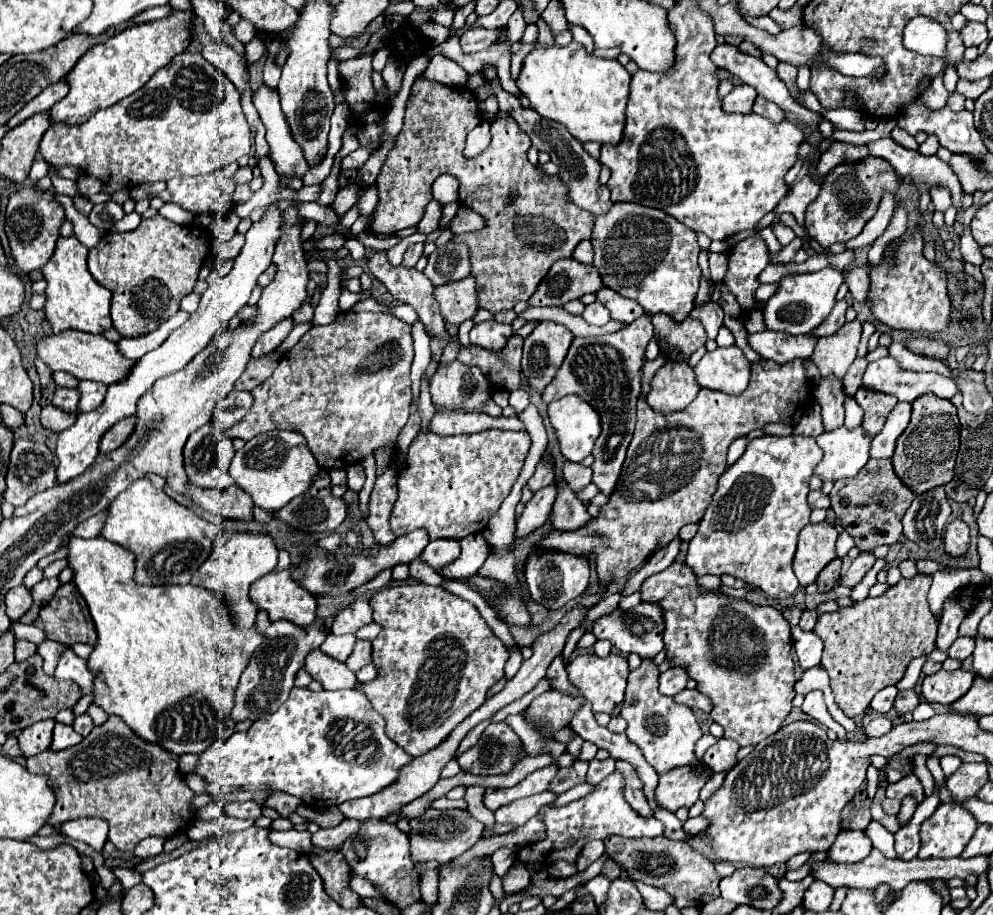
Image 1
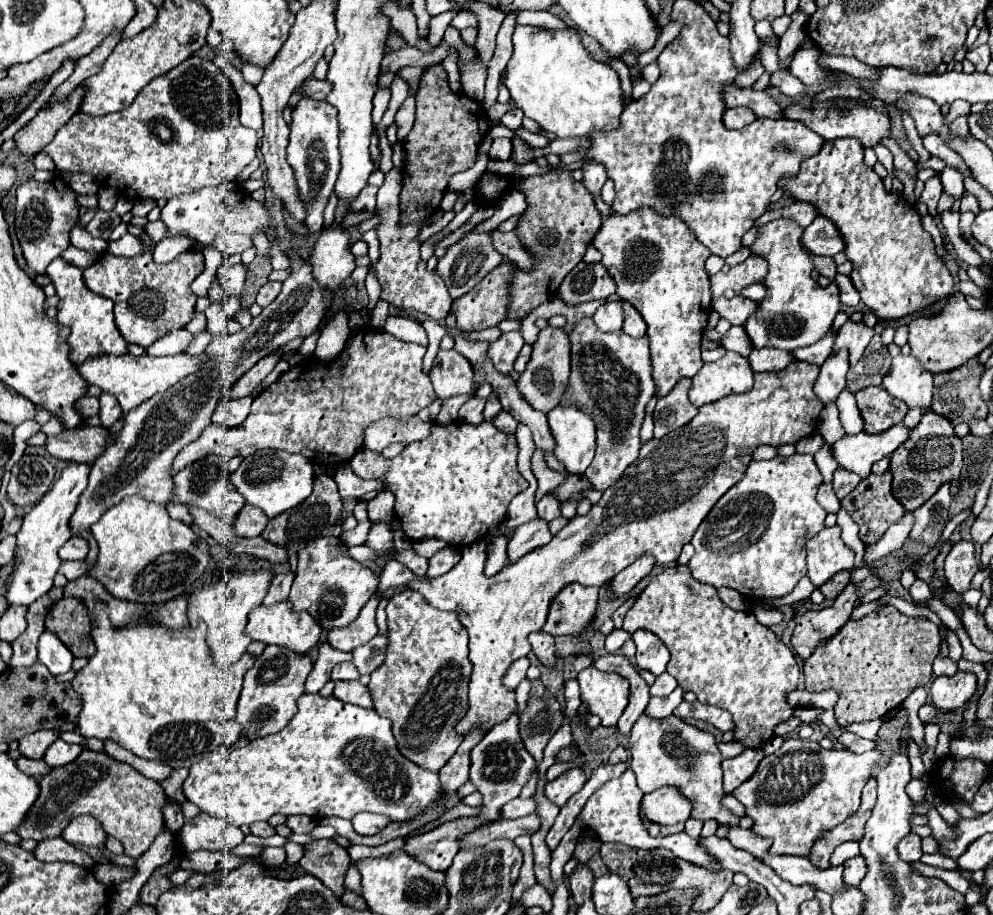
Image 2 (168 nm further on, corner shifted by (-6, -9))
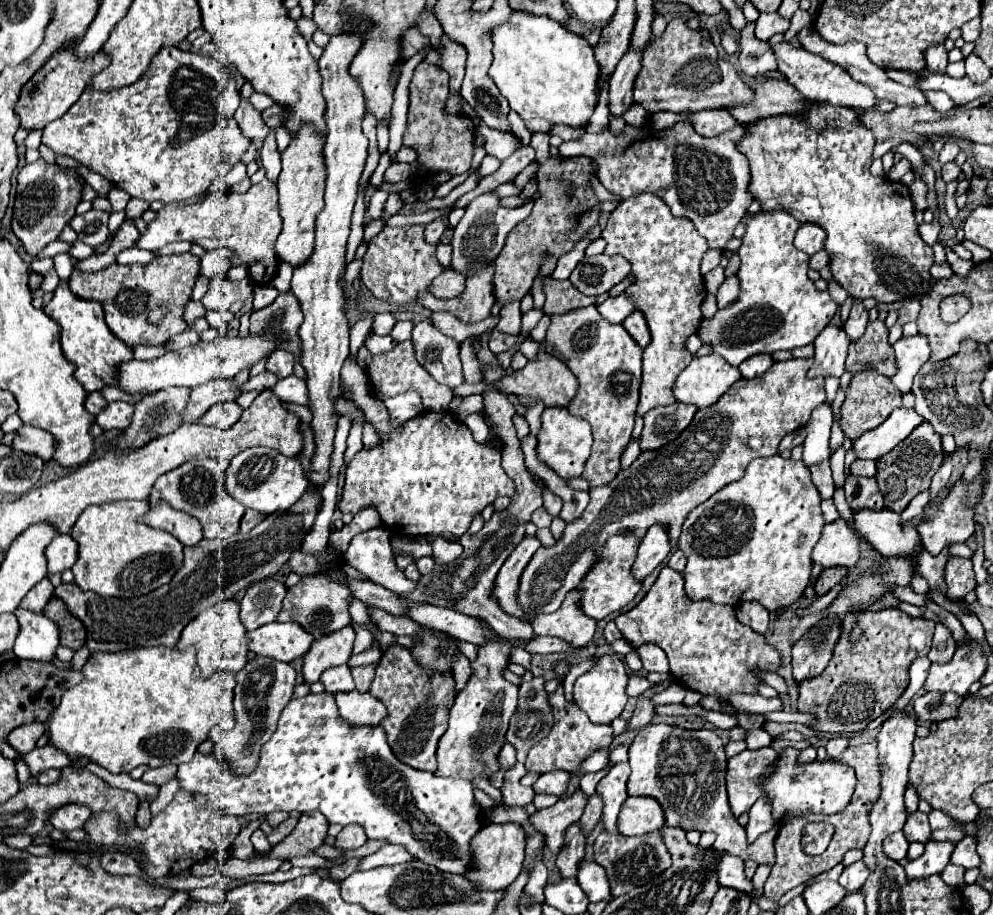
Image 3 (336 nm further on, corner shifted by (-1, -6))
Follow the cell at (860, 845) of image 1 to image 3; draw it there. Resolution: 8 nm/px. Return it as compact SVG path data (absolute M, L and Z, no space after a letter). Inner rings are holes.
M858 861L858 863L848 865L848 867L844 869L844 873L840 875L838 881L840 881L840 885L842 885L846 891L854 893L854 891L858 891L858 889L866 883L868 875L870 875L868 867L866 867L862 861Z

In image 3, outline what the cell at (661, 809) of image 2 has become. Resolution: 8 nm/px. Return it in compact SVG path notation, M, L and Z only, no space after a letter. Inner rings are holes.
M628 797L618 813L618 831L622 835L644 835L662 827L662 807L658 807L654 799Z

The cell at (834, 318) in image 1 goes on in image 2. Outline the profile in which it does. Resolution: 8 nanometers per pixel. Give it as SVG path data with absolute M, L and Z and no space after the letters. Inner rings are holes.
M829 330L827 336L823 336L819 342L815 342L813 346L807 346L807 348L799 348L793 352L793 356L797 360L803 360L803 362L811 362L811 364L817 364L821 366L827 356L831 354L831 348L833 348L833 342L835 342L835 336L837 332L835 330Z

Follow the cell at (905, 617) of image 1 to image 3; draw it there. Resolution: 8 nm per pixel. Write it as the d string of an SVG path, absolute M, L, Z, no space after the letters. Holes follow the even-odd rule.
M898 609L854 613L846 617L846 623L862 627L862 639L848 643L848 635L842 635L822 675L808 679L800 687L798 711L816 717L814 731L862 731L870 721L886 713L908 687L910 663L920 655L928 655L934 633L934 621L912 619Z

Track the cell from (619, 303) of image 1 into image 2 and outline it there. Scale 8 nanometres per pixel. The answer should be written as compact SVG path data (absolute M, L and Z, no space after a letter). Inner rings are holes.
M623 302L623 314L625 314L625 320L623 320L623 332L629 334L629 336L645 336L645 320L641 318L641 314L627 302Z

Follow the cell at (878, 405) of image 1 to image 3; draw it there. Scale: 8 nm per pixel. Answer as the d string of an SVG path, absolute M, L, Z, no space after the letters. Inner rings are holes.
M876 369L860 371L852 377L848 389L846 389L846 401L840 407L840 427L848 439L858 439L862 433L878 427L888 419L888 415L902 405L902 391L894 387L894 383L880 375Z

